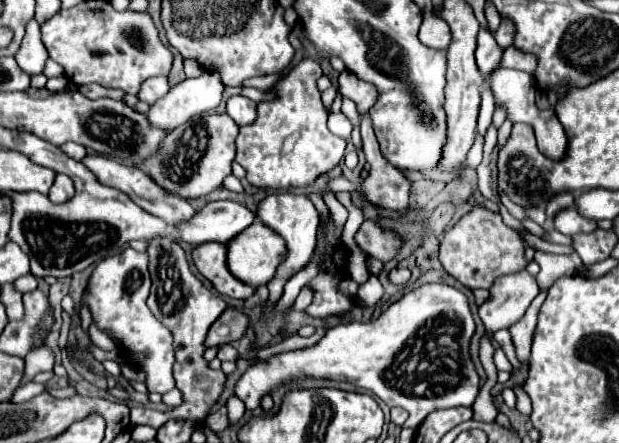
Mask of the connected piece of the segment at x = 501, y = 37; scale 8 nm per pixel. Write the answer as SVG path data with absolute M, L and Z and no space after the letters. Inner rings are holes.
M501 17L501 25L495 31L495 41L503 49L507 49L509 45L513 45L513 37L515 37L515 23L511 19L507 19L507 17Z

